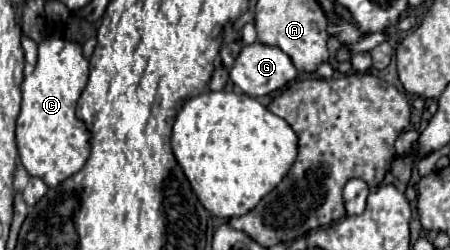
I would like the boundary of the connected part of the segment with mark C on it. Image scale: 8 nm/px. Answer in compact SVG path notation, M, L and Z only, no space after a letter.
M49 35L39 43L39 59L31 75L23 79L21 113L17 117L19 159L33 177L41 177L49 187L59 185L83 167L89 157L91 133L83 121L77 121L77 99L87 85L89 61L79 43L59 35Z

